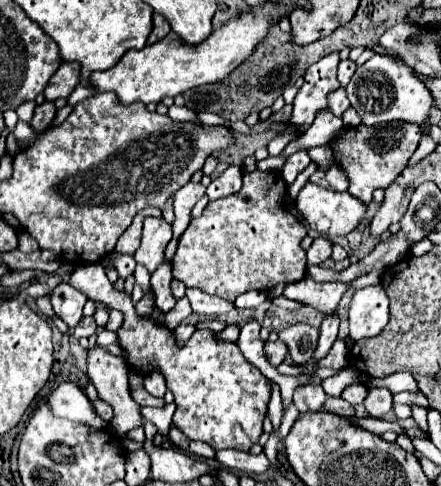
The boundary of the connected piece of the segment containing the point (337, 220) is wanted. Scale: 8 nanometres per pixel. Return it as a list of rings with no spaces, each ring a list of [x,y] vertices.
[[[306,182],[304,188],[298,192],[298,196],[294,200],[294,208],[300,212],[300,216],[306,220],[306,224],[322,236],[346,236],[348,232],[352,232],[358,226],[358,222],[366,214],[366,206],[360,200],[352,198],[348,192],[320,188],[312,182]]]

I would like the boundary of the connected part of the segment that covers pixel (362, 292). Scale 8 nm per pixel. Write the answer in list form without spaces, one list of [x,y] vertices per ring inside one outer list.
[[[378,284],[356,290],[350,302],[348,318],[350,340],[356,342],[380,334],[388,324],[388,296],[384,288]]]

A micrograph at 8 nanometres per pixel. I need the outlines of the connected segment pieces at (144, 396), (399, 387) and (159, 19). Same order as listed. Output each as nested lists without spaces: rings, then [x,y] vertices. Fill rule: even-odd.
[[[144,386],[130,388],[130,394],[132,394],[132,398],[134,398],[140,406],[156,406],[156,408],[164,406],[164,400],[162,400],[162,398],[154,398],[152,394],[148,394],[148,392],[144,390]]]
[[[398,372],[398,374],[386,376],[386,378],[370,378],[368,386],[386,386],[392,394],[402,392],[402,390],[418,390],[410,372]]]
[[[154,12],[152,20],[154,20],[154,28],[152,28],[150,36],[148,36],[148,44],[154,44],[154,42],[162,40],[162,38],[170,32],[170,24],[166,22],[166,18],[164,18],[164,16],[160,16],[158,12]]]

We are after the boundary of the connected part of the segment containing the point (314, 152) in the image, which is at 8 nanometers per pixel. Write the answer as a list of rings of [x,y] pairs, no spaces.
[[[324,144],[324,146],[314,146],[314,148],[308,148],[308,156],[320,166],[320,168],[330,168],[330,164],[332,164],[332,148],[328,146],[328,144]]]

